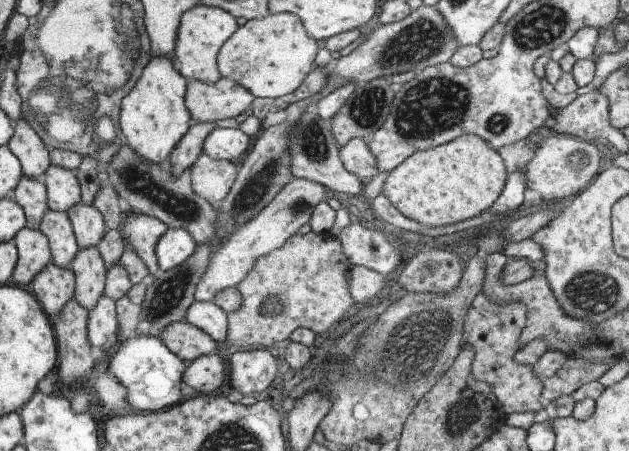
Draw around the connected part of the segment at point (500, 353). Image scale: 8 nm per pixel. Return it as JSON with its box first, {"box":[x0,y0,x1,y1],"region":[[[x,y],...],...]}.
{"box":[459,292,544,416],"region":[[[479,292],[472,298],[466,310],[464,332],[463,336],[459,338],[459,344],[469,343],[474,352],[470,368],[471,377],[492,386],[491,396],[502,408],[505,416],[511,412],[539,412],[543,410],[544,405],[540,399],[541,380],[533,377],[531,365],[517,365],[513,359],[514,352],[521,348],[516,344],[516,338],[524,327],[525,313],[525,307],[521,303],[495,305],[488,300],[484,293]]]}

